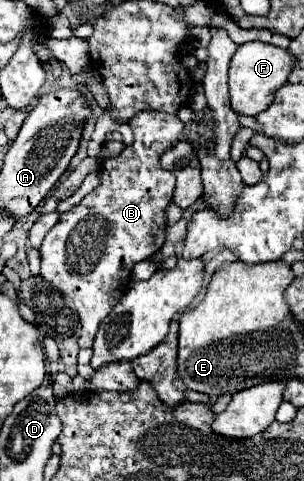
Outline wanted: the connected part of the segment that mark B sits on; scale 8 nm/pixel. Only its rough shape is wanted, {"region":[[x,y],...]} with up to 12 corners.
{"region":[[174,114],[132,118],[134,144],[40,244],[80,348],[166,240]]}

